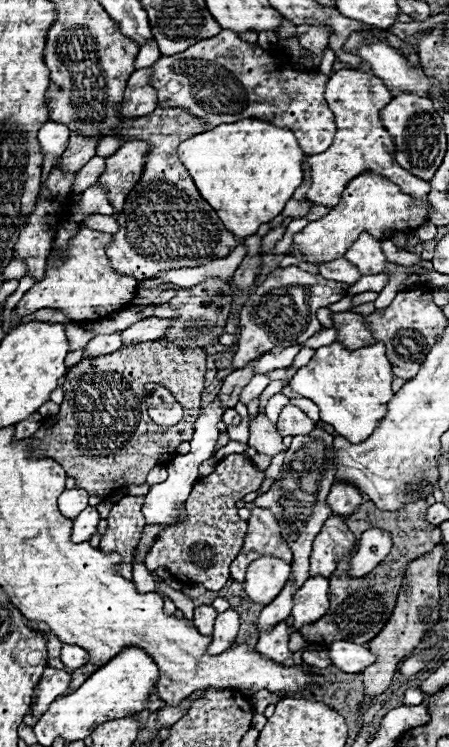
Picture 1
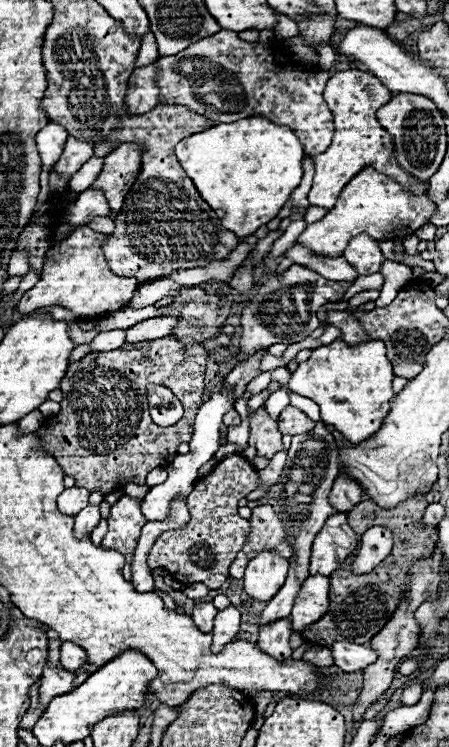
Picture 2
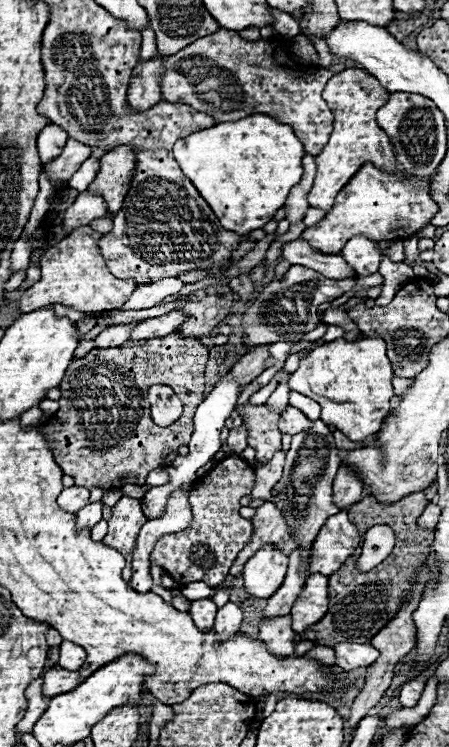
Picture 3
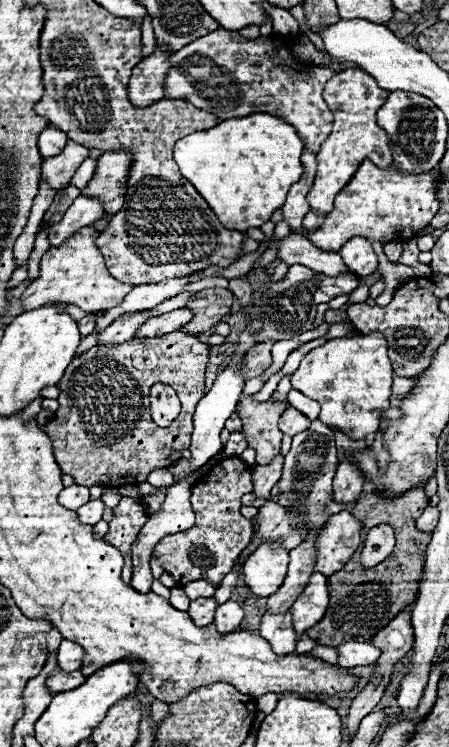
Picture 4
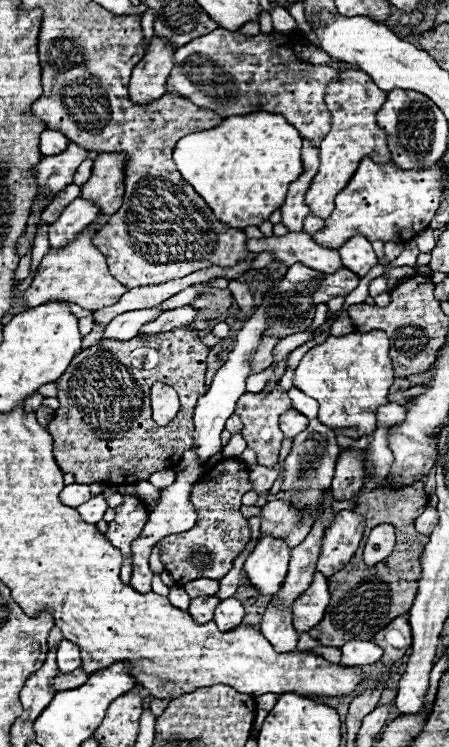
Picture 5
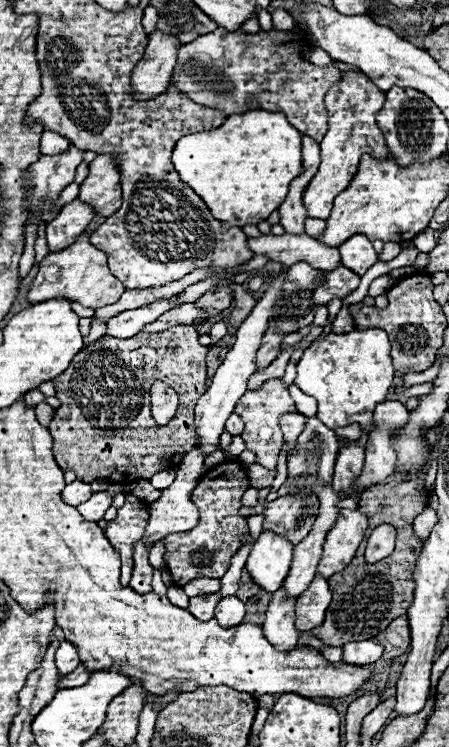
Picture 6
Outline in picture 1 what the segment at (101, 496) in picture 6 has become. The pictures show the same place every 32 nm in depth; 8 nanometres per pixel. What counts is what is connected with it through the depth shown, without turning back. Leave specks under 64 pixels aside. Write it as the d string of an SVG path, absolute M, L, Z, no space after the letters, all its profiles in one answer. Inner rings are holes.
M88 506L84 512L80 512L80 516L74 520L72 526L72 542L80 544L84 540L90 540L98 528L98 522L100 522L100 514L96 508Z

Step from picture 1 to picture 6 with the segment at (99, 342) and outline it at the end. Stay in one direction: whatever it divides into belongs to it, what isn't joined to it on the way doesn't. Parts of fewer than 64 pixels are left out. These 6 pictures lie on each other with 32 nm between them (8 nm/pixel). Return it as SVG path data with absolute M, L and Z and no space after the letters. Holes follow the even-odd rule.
M172 298L158 300L158 302L154 302L150 306L144 306L144 308L120 312L118 316L108 320L106 336L120 338L120 340L136 336L144 328L144 324L150 324L152 320L156 320L156 316L160 316L160 312L166 312L170 308L170 300Z

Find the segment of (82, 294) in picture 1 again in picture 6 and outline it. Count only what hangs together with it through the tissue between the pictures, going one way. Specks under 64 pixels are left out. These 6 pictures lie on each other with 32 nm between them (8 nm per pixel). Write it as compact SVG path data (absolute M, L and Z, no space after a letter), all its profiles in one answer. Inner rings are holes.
M80 234L74 244L70 244L64 250L50 252L42 262L40 270L28 290L28 304L40 304L42 300L52 298L66 298L70 302L80 302L86 308L102 308L108 304L114 304L120 300L120 296L126 292L126 288L116 280L108 266L106 266L106 254L90 244L88 234Z

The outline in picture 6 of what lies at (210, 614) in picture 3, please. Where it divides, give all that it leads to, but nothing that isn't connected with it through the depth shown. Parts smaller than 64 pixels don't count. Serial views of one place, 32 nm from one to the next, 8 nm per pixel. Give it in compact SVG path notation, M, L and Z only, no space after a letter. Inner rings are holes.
M206 594L206 596L196 596L190 598L190 606L188 612L192 612L192 616L196 616L196 620L204 622L204 620L212 620L214 618L214 608L220 602L220 594Z

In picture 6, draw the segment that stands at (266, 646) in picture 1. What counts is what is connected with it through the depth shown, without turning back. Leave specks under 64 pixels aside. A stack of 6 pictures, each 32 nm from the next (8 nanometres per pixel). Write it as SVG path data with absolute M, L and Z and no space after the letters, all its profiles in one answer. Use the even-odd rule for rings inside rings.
M282 588L268 604L262 630L268 642L272 642L280 652L292 650L298 644L300 632L294 628L294 600L286 600Z

